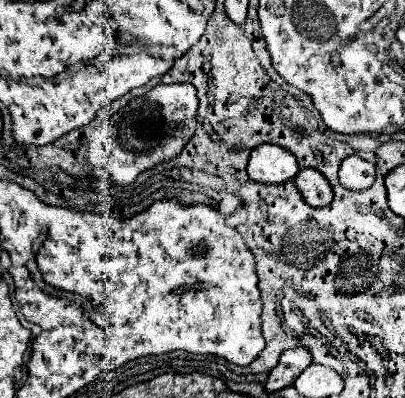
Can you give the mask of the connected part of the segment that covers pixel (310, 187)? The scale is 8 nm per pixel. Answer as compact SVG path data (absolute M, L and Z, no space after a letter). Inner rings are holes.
M306 168L306 170L300 170L294 178L302 198L306 200L306 204L314 206L314 208L322 208L322 206L328 206L334 198L332 194L332 188L328 184L328 180L314 168Z

